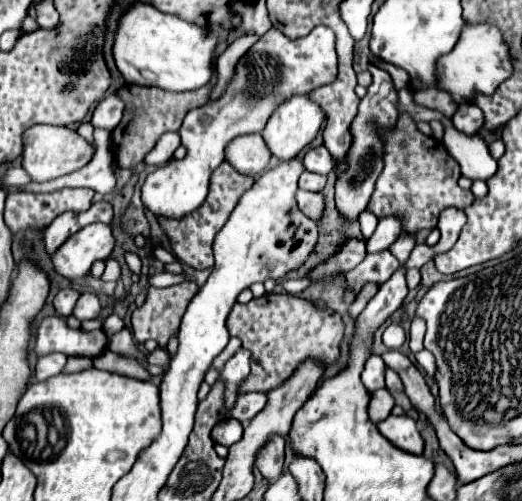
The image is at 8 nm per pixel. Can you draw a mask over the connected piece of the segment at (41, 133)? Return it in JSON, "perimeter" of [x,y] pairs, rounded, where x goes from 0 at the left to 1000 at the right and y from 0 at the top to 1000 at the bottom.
{"perimeter":[[[63,250],[44,265],[44,309],[40,333],[52,341],[59,361],[86,365],[109,357],[117,349],[140,345],[163,333],[178,313],[178,293],[163,285],[140,257],[132,253],[102,253],[102,250]]]}

